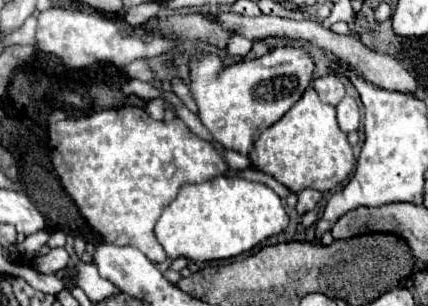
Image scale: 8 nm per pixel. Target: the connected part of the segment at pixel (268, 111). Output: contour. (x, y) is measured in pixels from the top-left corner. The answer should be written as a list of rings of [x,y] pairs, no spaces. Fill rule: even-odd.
[[[275,47],[267,55],[251,61],[235,61],[227,67],[221,65],[217,55],[197,55],[191,59],[191,85],[189,91],[199,105],[199,119],[211,135],[241,155],[249,155],[249,147],[257,135],[279,121],[311,87],[315,61],[303,47]]]

